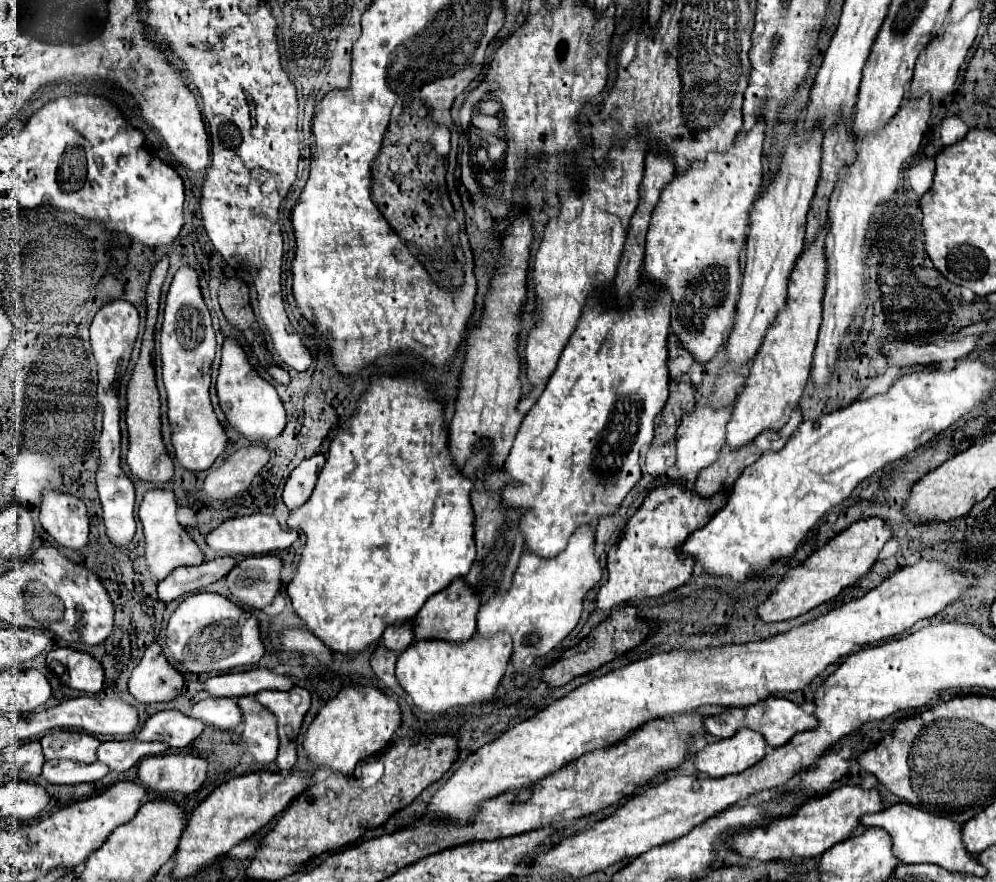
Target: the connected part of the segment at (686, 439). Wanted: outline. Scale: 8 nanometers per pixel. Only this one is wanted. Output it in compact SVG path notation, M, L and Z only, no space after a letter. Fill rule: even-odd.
M702 404L702 406L694 406L692 412L682 414L682 422L676 432L676 450L678 450L676 468L682 474L698 474L718 458L718 452L726 444L726 424L730 422L732 410L734 404L730 404L730 408L718 408L718 412L714 412L710 404Z

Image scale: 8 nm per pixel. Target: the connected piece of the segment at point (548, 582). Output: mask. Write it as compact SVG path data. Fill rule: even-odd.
M584 524L574 532L574 536L570 536L568 546L550 560L542 560L526 550L514 572L512 586L480 606L476 634L492 636L500 630L508 632L514 640L514 670L530 668L536 656L548 654L576 628L586 594L602 578L602 568L594 554L594 532L596 528L592 524Z

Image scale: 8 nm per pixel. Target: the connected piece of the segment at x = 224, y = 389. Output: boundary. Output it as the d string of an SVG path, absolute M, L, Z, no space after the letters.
M226 338L222 344L222 362L218 370L216 390L228 422L236 426L242 436L264 442L276 438L284 430L286 412L280 396L276 394L276 388L270 382L266 382L262 376L258 376L258 372L252 368L252 364L246 358L246 352L234 338Z

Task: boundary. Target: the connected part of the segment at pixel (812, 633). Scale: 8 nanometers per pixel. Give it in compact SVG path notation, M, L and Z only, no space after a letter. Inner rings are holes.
M918 562L914 566L902 568L900 572L886 578L880 586L872 588L866 596L858 600L850 600L848 604L830 610L824 616L818 616L816 620L796 626L788 632L776 634L772 638L760 640L760 642L746 642L746 644L726 644L716 648L704 648L698 652L688 650L672 650L672 652L660 652L652 654L644 660L632 662L628 666L616 668L608 672L606 676L588 680L580 684L576 690L566 694L560 700L554 700L550 706L540 710L536 716L520 722L518 726L504 732L494 742L488 742L482 746L476 754L468 756L462 766L454 772L454 776L436 792L432 798L428 812L444 812L444 820L450 818L456 824L466 824L472 814L478 812L478 806L484 800L490 800L504 790L516 790L516 802L526 800L530 792L526 786L532 782L560 770L562 766L570 764L572 760L580 758L586 752L608 748L640 726L644 726L650 720L662 718L666 714L686 714L694 712L700 706L750 706L756 704L772 694L778 692L794 692L810 684L824 668L842 656L850 654L856 644L874 644L892 636L902 634L912 624L924 618L936 616L940 610L944 610L948 604L954 602L962 592L970 588L974 580L962 572L954 572L944 564L938 562Z

